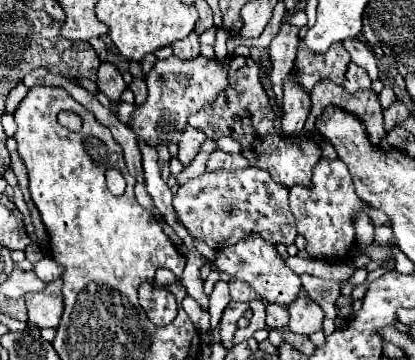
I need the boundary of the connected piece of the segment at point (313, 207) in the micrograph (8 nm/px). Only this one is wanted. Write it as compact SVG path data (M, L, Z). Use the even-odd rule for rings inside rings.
M320 158L312 170L312 184L306 186L292 186L290 188L290 210L296 218L296 230L306 238L306 252L310 258L326 260L326 262L348 262L354 252L354 216L364 212L372 226L392 226L386 212L370 206L368 202L360 200L354 192L352 176L342 164L340 158Z

